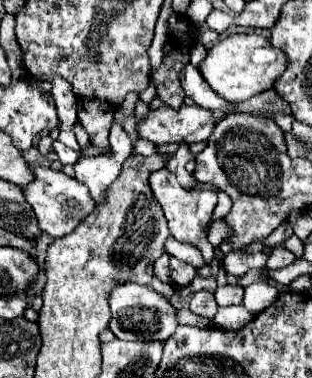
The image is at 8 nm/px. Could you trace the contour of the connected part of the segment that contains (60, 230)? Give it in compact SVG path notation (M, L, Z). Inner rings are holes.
M31 167L31 171L35 179L23 185L23 195L33 207L41 231L49 233L53 239L71 233L71 229L75 229L75 225L79 225L79 221L87 217L87 213L91 213L91 207L95 205L95 201L87 193L87 187L67 177L63 171L55 171L51 167Z

